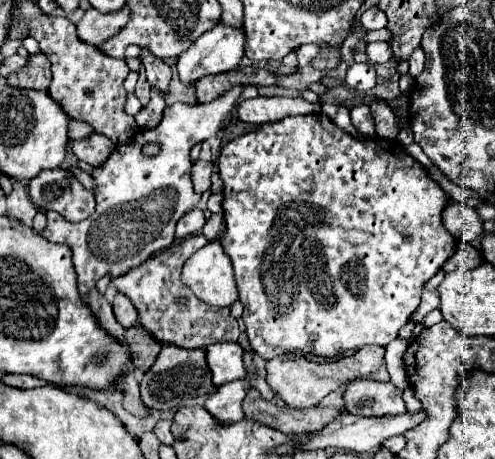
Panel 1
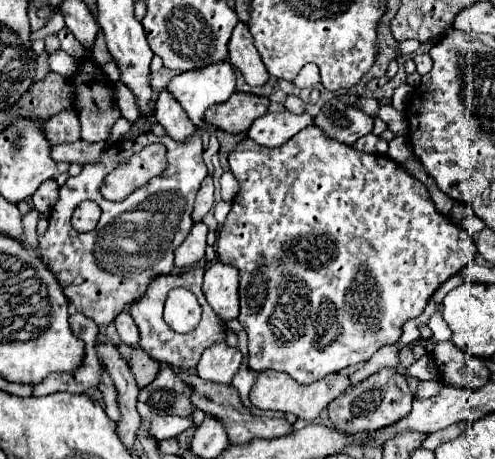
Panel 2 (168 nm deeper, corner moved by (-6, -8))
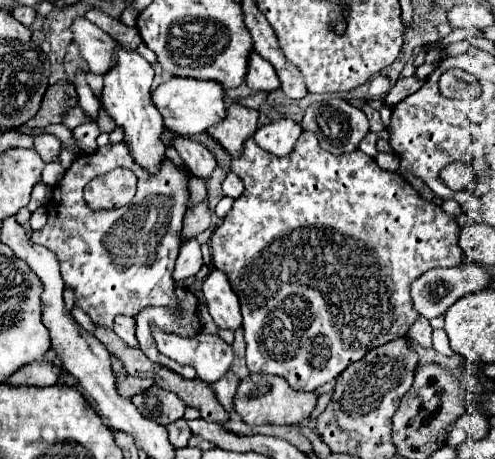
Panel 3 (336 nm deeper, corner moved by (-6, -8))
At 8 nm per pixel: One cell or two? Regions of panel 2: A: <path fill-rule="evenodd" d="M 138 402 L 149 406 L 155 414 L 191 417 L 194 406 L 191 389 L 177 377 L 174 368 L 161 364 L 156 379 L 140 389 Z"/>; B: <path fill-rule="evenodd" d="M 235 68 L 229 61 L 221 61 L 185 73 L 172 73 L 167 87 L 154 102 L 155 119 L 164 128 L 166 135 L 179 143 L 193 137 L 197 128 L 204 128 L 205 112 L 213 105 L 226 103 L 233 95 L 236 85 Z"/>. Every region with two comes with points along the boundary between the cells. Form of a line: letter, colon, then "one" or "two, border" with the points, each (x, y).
A: one
B: two, border (165, 87), (167, 92), (182, 107), (188, 118), (197, 127)

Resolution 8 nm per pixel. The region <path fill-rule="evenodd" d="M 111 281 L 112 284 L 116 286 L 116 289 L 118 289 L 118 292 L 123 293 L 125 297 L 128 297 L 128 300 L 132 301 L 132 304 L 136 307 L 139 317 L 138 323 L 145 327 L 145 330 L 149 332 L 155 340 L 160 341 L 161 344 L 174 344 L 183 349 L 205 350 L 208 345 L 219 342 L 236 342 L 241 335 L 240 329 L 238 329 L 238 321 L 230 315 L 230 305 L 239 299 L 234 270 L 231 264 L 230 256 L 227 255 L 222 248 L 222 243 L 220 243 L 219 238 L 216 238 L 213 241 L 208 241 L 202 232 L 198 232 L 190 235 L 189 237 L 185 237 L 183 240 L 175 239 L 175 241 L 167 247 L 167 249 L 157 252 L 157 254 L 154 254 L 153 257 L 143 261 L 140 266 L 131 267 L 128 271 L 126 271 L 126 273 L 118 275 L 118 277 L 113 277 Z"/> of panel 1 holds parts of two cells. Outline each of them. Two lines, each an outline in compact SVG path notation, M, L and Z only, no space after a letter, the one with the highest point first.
M202 232L173 243L140 266L131 267L122 275L112 278L112 284L136 307L139 324L145 327L161 344L174 344L183 349L203 349L219 342L236 342L241 335L238 321L230 315L229 307L207 305L183 285L181 274L184 262L198 249L209 243Z
M219 238L206 243L184 262L181 281L197 299L213 307L231 307L239 299L237 284L230 256L222 248Z

